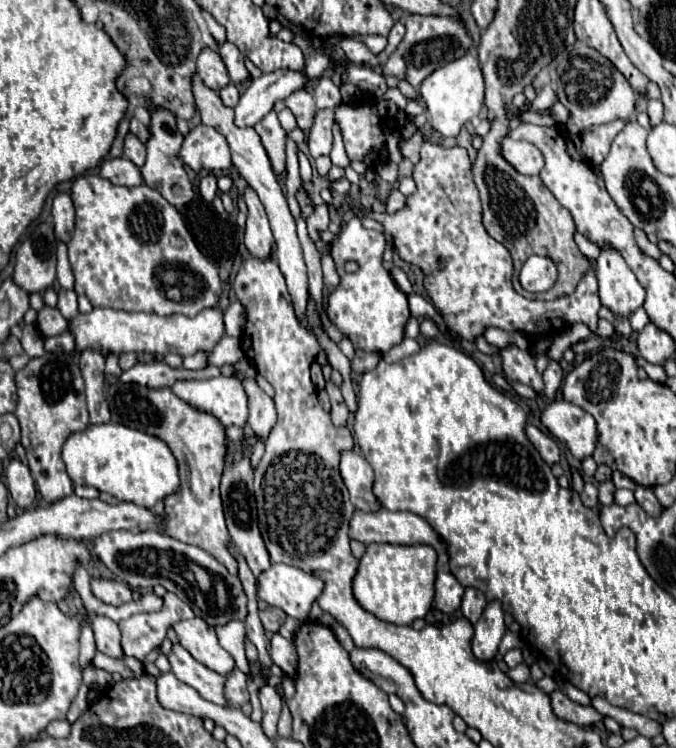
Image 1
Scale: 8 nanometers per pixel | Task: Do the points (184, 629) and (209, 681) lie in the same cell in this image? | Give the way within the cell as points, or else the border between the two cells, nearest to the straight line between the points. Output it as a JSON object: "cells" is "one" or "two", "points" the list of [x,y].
{"cells":"two","points":[[179,643],[191,654],[193,659],[212,669],[215,673],[225,676]]}

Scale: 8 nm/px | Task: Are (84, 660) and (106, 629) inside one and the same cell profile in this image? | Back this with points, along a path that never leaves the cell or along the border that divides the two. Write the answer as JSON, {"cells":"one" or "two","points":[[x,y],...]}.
{"cells":"two","points":[[91,617],[90,624],[94,635],[94,644],[97,646],[98,650]]}

